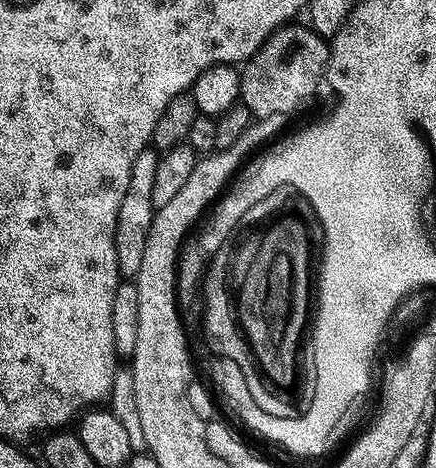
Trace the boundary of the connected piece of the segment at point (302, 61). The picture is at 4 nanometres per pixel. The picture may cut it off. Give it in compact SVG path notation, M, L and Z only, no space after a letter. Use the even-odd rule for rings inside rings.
M290 23L276 29L240 70L240 104L246 105L254 118L292 115L316 91L317 84L326 76L329 41L320 37L312 27L297 24Z

